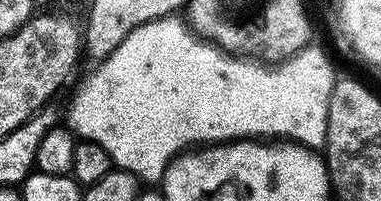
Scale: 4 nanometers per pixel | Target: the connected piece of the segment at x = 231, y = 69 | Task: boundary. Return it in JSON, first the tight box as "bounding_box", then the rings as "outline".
{"bounding_box":[70,16,336,184],"outline":[[[178,16],[157,18],[151,22],[145,22],[128,34],[125,40],[112,51],[108,57],[101,59],[98,66],[78,86],[74,99],[70,102],[70,122],[75,135],[87,142],[100,144],[104,152],[108,152],[111,163],[119,170],[127,170],[146,184],[161,183],[168,164],[177,158],[179,154],[191,149],[201,147],[203,144],[217,144],[219,142],[233,142],[235,140],[293,140],[300,146],[322,148],[326,144],[326,129],[328,128],[328,108],[332,88],[336,81],[334,66],[330,58],[317,44],[305,46],[300,52],[296,52],[291,58],[286,58],[277,64],[259,62],[253,58],[244,58],[237,54],[228,54],[212,42],[207,42],[198,37],[197,33],[185,21]]]}

